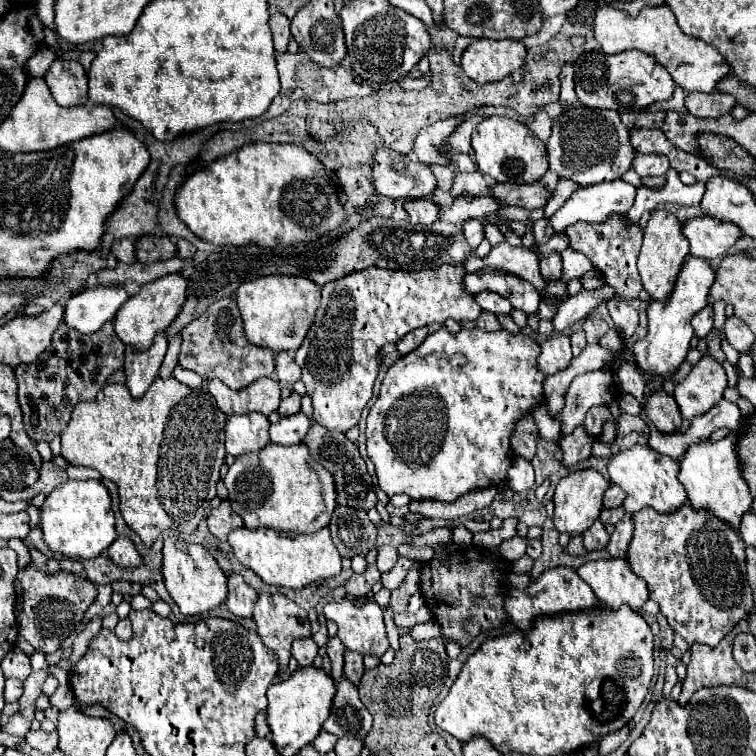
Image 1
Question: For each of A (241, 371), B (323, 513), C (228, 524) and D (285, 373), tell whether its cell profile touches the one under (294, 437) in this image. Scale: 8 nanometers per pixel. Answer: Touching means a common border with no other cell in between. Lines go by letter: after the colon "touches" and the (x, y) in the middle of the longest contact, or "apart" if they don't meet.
A: apart
B: touches (285, 445)
C: apart
D: apart

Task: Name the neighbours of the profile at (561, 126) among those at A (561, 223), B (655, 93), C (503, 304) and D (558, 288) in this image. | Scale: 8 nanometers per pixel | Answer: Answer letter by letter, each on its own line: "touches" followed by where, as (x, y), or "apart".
A: touches (599, 181)
B: touches (598, 107)
C: apart
D: apart

